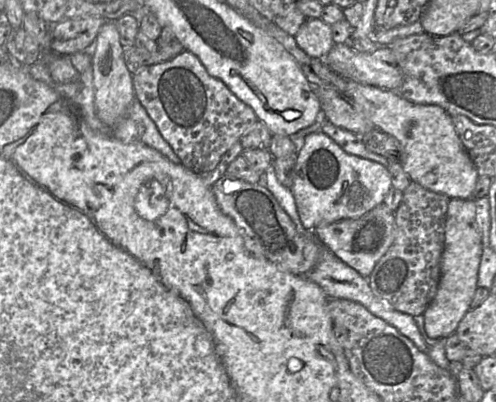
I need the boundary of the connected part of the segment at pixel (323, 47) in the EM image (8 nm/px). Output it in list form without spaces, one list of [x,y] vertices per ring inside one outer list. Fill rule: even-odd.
[[[308,18],[295,36],[298,46],[310,57],[324,59],[331,50],[332,26],[321,18]]]

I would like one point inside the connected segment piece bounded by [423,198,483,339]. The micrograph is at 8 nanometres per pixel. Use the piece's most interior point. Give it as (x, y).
(460, 261)

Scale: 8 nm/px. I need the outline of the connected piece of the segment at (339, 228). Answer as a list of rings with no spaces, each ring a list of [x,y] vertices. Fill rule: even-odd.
[[[383,203],[358,219],[343,219],[321,224],[314,230],[315,237],[345,264],[368,278],[377,262],[386,254],[395,239],[395,212]]]

